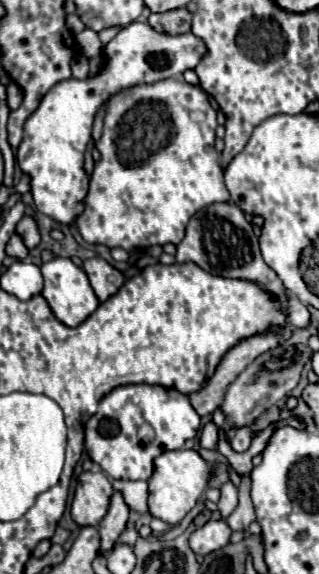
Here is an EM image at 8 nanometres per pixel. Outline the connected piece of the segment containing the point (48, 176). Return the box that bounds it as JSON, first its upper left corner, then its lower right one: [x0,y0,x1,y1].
[16,22,204,224]

